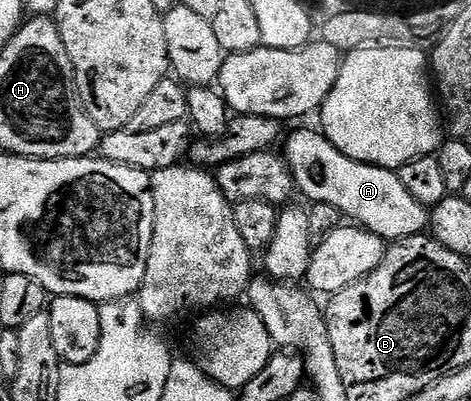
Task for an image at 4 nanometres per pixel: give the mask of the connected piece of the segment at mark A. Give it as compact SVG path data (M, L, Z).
M317 129L314 130L298 130L291 138L289 135L284 142L284 147L286 146L284 157L290 166L299 195L303 194L304 197L310 198L311 203L336 204L336 208L340 208L340 212L351 223L371 230L373 234L380 236L384 240L411 238L427 229L427 207L421 206L408 192L408 188L404 188L404 184L400 184L395 171L385 170L379 166L369 166L344 156L329 142L325 134Z

